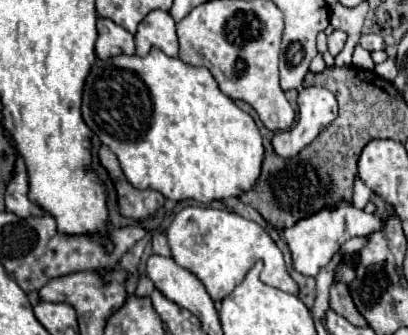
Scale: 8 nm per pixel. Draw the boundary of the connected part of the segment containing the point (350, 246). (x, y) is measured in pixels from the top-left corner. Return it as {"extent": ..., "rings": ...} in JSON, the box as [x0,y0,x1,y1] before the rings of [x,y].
{"extent":[340,237,368,255],"rings":[[[354,237],[354,239],[346,241],[340,251],[342,251],[344,255],[352,255],[352,253],[358,253],[362,247],[366,247],[366,243],[368,243],[368,239],[364,239],[364,237]]]}

